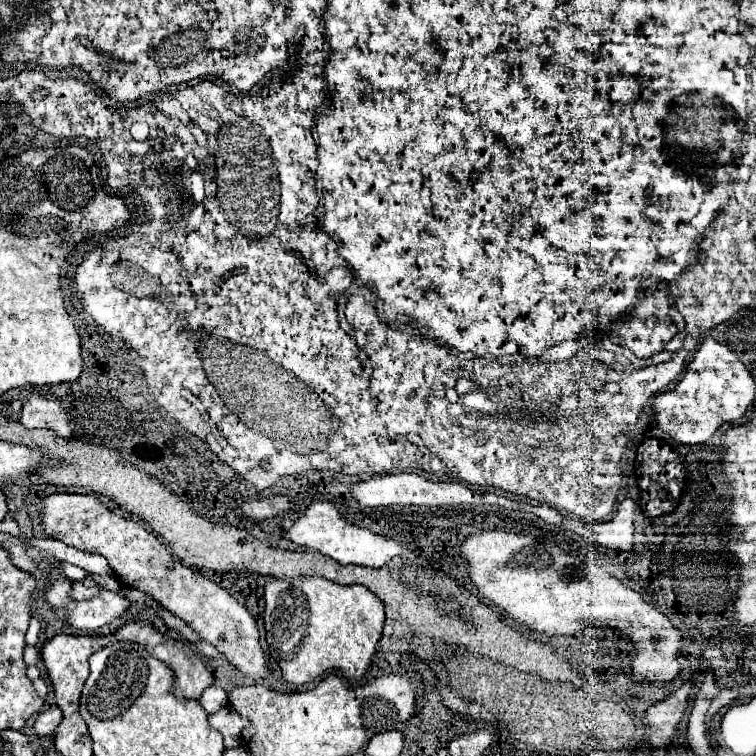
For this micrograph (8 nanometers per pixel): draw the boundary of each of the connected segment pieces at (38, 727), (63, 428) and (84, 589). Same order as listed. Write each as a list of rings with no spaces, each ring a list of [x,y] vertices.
[[[52,706],[52,708],[48,708],[46,712],[38,714],[38,718],[36,718],[36,722],[34,722],[34,732],[36,732],[38,736],[52,736],[54,730],[58,728],[60,720],[62,720],[60,708],[58,708],[58,706]]]
[[[30,394],[24,400],[20,422],[26,428],[48,428],[54,430],[62,438],[70,438],[74,434],[72,418],[66,408],[58,400],[44,398],[40,394]]]
[[[90,576],[72,582],[72,598],[74,598],[74,600],[94,598],[94,594],[98,594],[98,590],[104,590],[104,586],[98,584],[98,582],[94,582]]]

